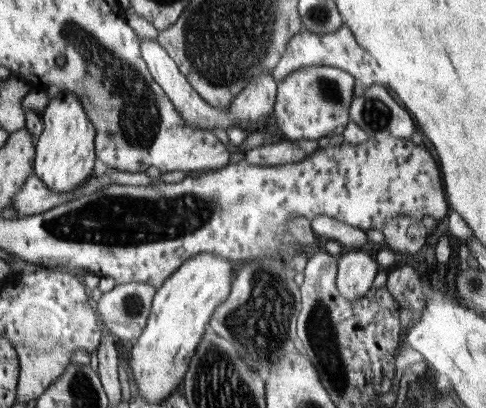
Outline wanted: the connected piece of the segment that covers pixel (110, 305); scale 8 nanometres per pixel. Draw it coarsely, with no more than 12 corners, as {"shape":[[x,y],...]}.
{"shape":[[115,284],[93,303],[103,329],[137,339],[155,287]]}

